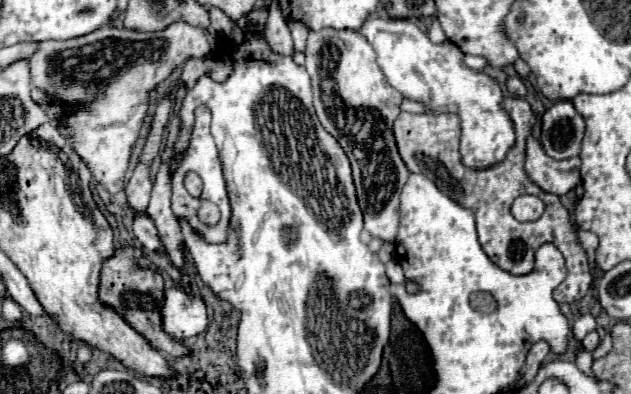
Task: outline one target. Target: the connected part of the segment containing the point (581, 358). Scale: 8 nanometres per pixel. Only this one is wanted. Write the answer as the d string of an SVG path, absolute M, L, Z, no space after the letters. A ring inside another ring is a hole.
M582 350L582 352L576 356L576 366L578 366L586 376L596 378L594 372L592 372L592 362L594 362L594 358L592 358L592 354L588 354L586 350Z

